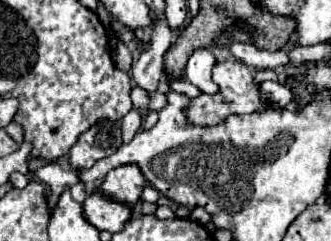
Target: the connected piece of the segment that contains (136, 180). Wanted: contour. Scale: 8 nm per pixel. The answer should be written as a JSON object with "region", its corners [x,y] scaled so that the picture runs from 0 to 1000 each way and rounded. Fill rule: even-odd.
{"region":[[[366,685],[317,734],[299,793],[329,834],[402,859],[420,834],[432,776],[438,776],[438,743],[408,685]]]}

